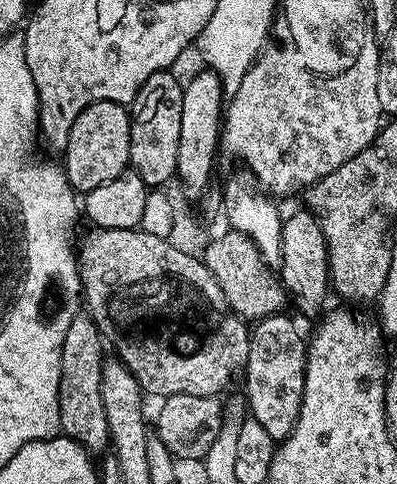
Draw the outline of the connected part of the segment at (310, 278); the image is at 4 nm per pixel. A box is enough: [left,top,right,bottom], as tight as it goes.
[280,208,332,319]

